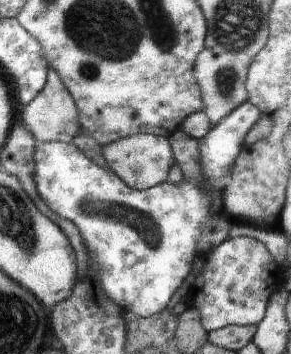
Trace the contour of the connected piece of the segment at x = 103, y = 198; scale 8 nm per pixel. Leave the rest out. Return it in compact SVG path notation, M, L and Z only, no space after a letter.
M246 100L197 140L199 154L195 159L204 175L204 182L184 178L177 184L166 181L145 190L128 187L114 171L105 170L84 156L81 148L74 143L37 142L33 153L37 192L49 210L79 227L84 243L88 243L86 249L92 249L88 251L88 259L99 277L104 293L124 311L130 310L136 315L148 317L166 310L172 295L190 273L192 261L200 256L196 251L198 239L206 231L212 231L214 221L221 213L222 205L217 210L214 201L222 201L226 179L231 174L240 150L246 147L246 134L261 115L259 107Z

